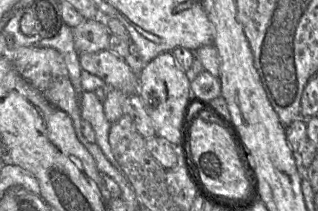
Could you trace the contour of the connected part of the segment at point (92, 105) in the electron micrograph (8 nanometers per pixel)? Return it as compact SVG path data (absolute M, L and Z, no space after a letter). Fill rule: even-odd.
M83 92L80 98L80 113L83 120L89 122L96 134L96 143L106 158L118 169L118 163L112 153L109 143L109 133L112 124L105 116L103 102L94 92Z

